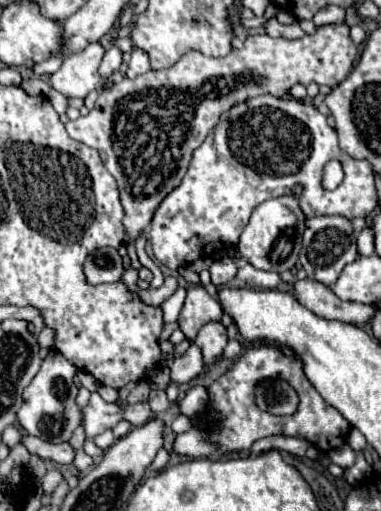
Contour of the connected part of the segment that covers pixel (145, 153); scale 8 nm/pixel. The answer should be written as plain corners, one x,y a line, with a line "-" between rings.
334,23
318,27
316,33
296,41
252,35
242,49
232,49
222,59
190,51
170,69
148,71
134,79
124,77
110,91
98,95
94,109
86,117
68,121
68,135
96,149
118,183
126,241
140,237
158,205
182,183
192,153
204,143
222,113
258,95
284,97
296,83
310,85
314,81
336,87
346,79
358,57
358,49
348,33
346,23

